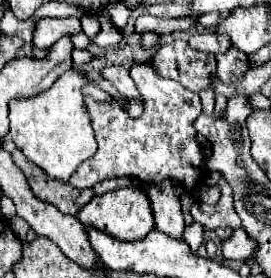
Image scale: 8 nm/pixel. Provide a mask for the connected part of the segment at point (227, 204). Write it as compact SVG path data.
M223 178L219 182L219 188L221 188L221 198L219 198L217 204L211 206L195 202L192 205L190 213L193 216L193 220L203 224L209 230L215 230L215 228L221 228L221 226L239 228L241 220L239 220L239 216L237 216L237 212L233 208L233 194L231 194L229 184Z

